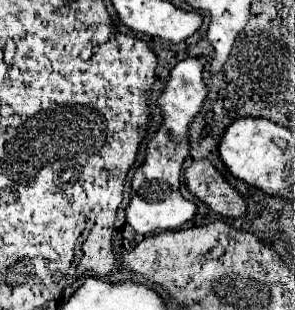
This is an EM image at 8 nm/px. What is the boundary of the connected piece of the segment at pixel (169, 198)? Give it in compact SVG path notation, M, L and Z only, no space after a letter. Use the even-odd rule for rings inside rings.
M203 56L185 58L177 62L171 68L165 88L157 98L157 106L161 108L163 114L163 124L149 140L145 160L133 174L131 200L125 210L127 222L139 234L159 234L165 230L177 230L181 224L189 222L197 212L197 206L179 194L179 176L181 164L189 154L189 122L201 110L201 104L209 92L203 82L203 66L205 66Z

